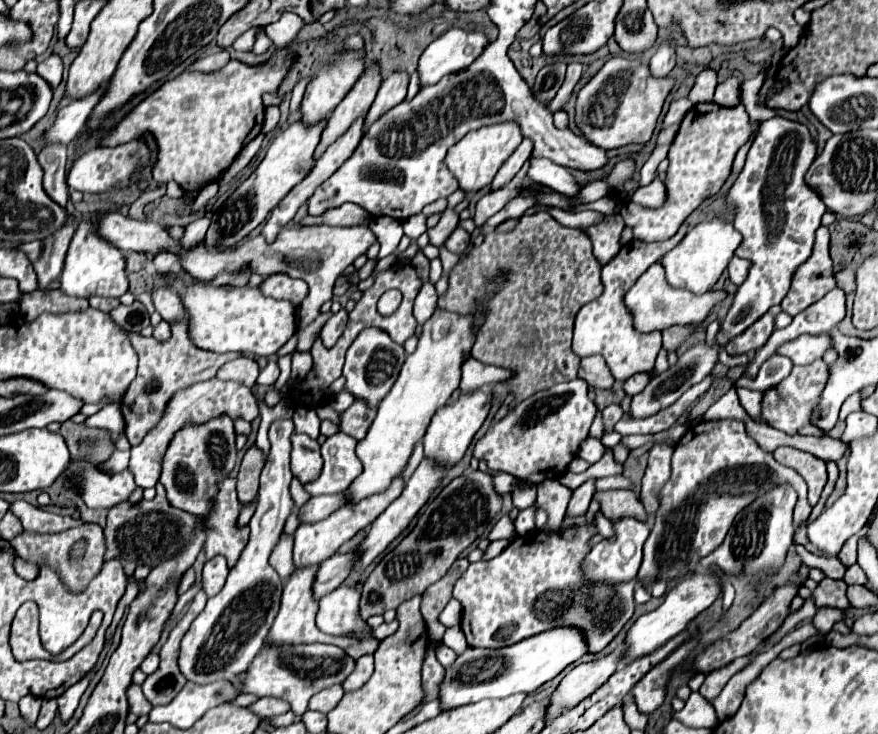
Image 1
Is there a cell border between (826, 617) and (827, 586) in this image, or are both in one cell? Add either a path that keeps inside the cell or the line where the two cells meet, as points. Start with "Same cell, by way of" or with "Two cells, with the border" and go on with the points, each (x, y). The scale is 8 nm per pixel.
Two cells, with the border (818, 609), (821, 609), (822, 607), (831, 607), (845, 611)

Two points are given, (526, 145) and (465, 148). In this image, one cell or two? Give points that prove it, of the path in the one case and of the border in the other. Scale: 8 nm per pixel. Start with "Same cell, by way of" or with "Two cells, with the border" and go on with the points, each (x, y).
Two cells, with the border (492, 185), (493, 178), (497, 175), (499, 168), (513, 154), (524, 137)

